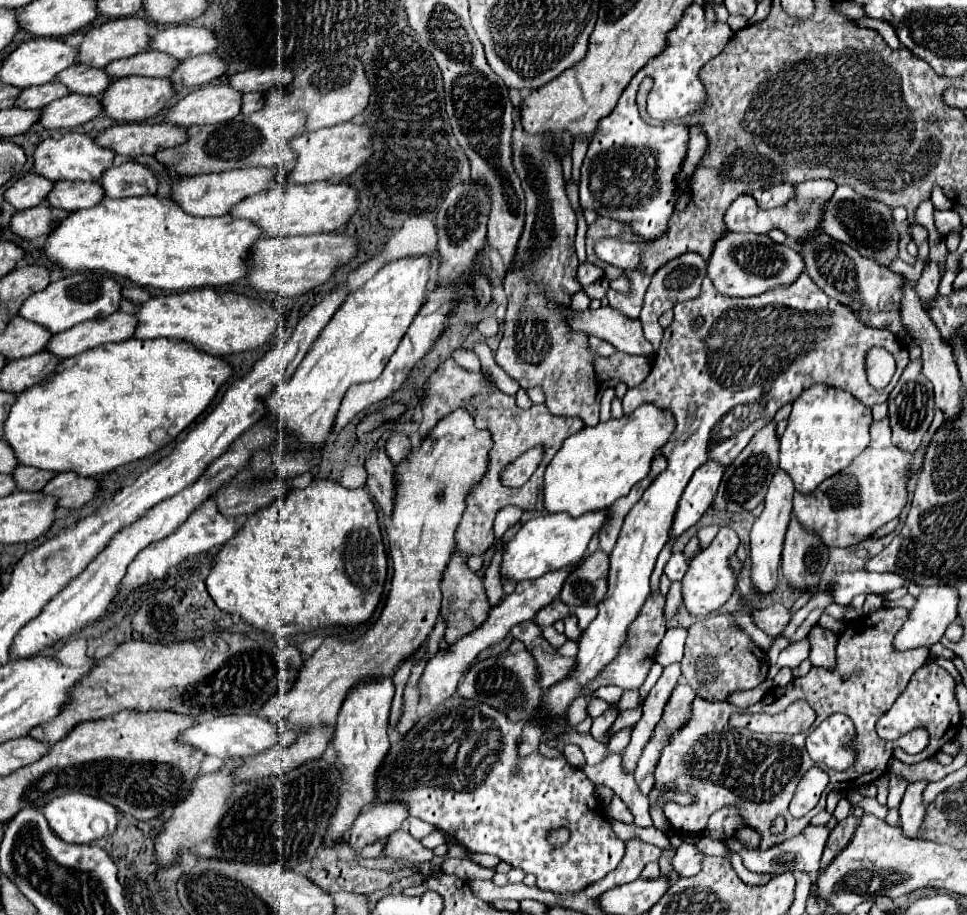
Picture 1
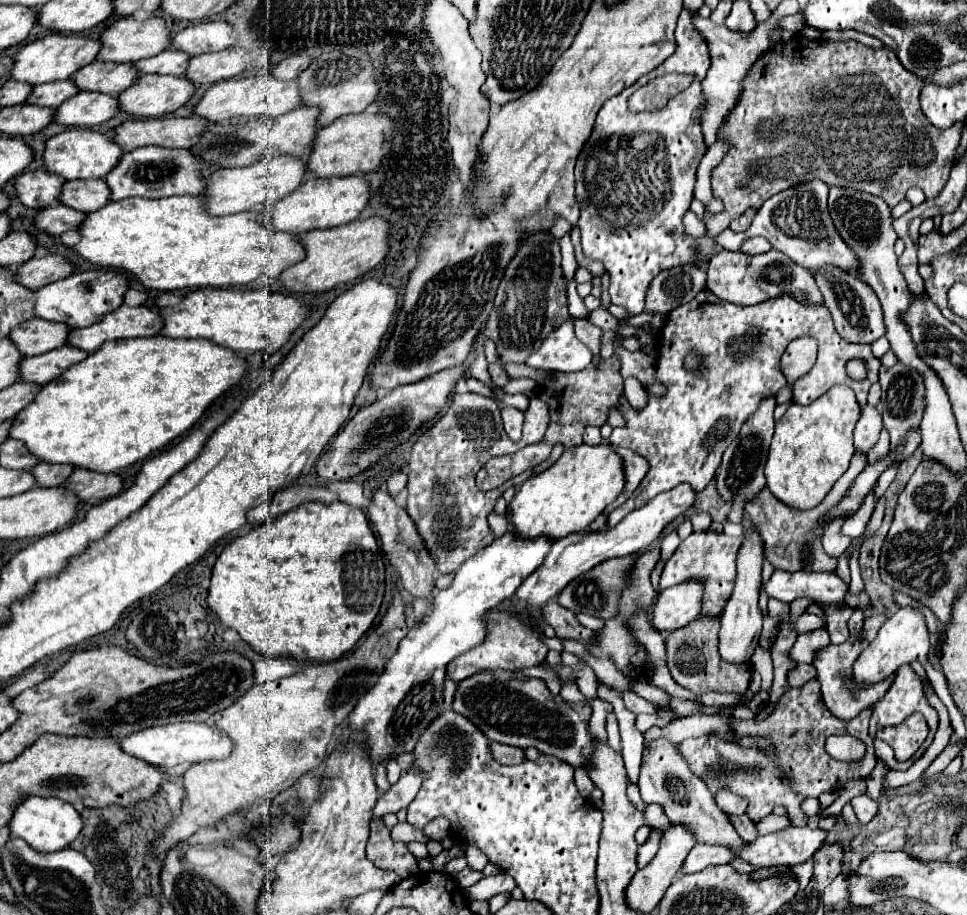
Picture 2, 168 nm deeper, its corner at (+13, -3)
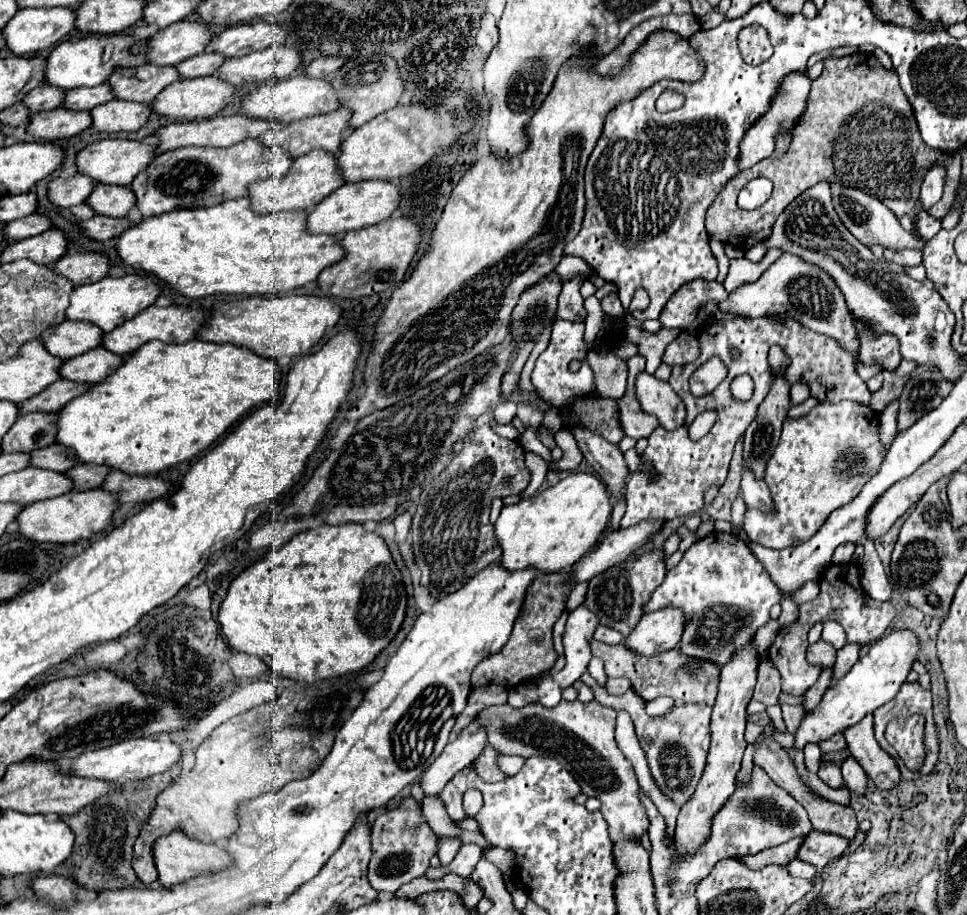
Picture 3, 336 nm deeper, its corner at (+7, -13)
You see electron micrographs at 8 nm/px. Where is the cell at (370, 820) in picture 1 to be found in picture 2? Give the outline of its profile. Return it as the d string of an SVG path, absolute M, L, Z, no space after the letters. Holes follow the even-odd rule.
M407 770L401 774L399 782L393 784L383 796L379 796L377 804L373 806L373 814L371 814L371 820L381 820L385 814L397 814L399 810L407 808L419 786L421 786L421 776L415 772L415 770Z

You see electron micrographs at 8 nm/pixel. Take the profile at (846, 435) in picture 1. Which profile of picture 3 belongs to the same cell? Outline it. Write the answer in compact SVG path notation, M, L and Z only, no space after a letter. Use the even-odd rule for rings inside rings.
M843 400L839 404L819 404L807 416L787 418L783 422L781 440L767 460L765 482L771 492L773 512L761 512L757 508L747 508L743 518L743 530L751 542L757 542L767 548L789 548L807 542L829 518L829 514L845 504L849 504L861 488L869 482L871 476L879 472L881 462L885 460L887 448L879 438L879 412L871 406L855 404L851 400Z

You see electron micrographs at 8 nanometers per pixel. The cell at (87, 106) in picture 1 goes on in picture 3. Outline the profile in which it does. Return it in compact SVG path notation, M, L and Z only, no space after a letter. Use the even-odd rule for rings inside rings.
M111 100L107 104L95 106L91 110L93 126L99 132L135 132L147 124L153 114L149 104L129 102L129 100Z

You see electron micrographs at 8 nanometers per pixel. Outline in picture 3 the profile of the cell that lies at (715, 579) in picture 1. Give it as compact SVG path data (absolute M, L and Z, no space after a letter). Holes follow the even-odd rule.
M663 608L645 614L633 632L625 638L625 646L639 656L655 656L673 650L683 632L683 612L679 608Z

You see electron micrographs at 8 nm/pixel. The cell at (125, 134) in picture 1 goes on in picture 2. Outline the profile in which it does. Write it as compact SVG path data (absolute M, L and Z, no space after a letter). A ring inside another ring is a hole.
M165 116L165 118L153 118L153 120L129 120L121 126L117 126L113 132L115 144L121 146L123 152L131 152L141 146L159 146L159 148L189 148L193 142L197 142L197 134L205 130L207 122L203 118L175 118L175 116Z

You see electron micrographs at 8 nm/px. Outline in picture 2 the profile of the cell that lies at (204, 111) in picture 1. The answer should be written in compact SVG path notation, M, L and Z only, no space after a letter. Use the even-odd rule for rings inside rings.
M273 76L261 78L239 78L239 80L223 80L213 84L201 100L193 108L193 116L205 118L209 122L223 122L235 116L281 116L301 104L299 88L293 82L281 82Z

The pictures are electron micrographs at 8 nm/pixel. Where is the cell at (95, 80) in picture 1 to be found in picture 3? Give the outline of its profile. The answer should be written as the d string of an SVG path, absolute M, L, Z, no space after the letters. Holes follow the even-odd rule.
M145 64L143 68L119 68L109 82L113 84L117 98L151 104L151 100L155 100L163 88L181 78L183 76L175 66L157 68L157 64Z

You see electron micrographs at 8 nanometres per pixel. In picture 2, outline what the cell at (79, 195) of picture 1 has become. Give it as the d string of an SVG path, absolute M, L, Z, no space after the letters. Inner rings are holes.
M69 180L63 184L59 202L79 212L93 212L109 202L109 188L103 180Z

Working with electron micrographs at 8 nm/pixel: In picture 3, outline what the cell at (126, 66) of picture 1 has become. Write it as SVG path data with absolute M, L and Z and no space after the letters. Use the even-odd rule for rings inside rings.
M205 52L205 54L193 56L193 58L177 64L177 68L179 68L179 74L185 78L199 78L199 76L215 74L225 60L227 60L227 56L219 56L217 52Z

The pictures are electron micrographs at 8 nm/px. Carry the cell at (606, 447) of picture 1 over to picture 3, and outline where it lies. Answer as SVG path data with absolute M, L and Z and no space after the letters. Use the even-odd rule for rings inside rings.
M573 472L559 484L521 500L519 504L503 506L495 522L495 540L501 548L501 566L509 572L535 568L541 574L561 572L573 566L591 546L611 518L611 500L605 484L583 472Z

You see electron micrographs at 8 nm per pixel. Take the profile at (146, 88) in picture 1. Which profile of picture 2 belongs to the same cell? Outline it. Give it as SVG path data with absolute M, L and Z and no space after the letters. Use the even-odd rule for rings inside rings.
M143 74L117 96L117 102L119 110L125 114L135 118L157 118L183 106L191 98L193 90L193 84L183 76Z

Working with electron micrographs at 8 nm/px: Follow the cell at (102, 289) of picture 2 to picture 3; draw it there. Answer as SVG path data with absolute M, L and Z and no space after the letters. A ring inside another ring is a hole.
M127 274L121 278L105 276L101 282L77 286L73 290L67 318L69 320L87 320L87 322L93 322L99 328L103 328L103 332L111 332L119 324L131 320L145 308L153 306L159 294L161 294L161 286L151 276L143 276L143 274Z

